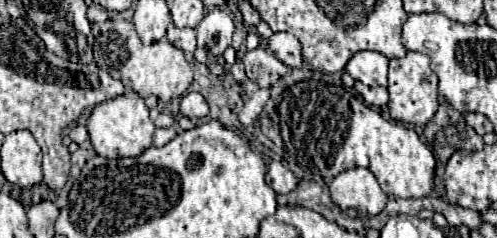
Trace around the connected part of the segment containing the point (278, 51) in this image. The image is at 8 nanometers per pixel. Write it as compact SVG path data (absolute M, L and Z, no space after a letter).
M275 32L269 38L269 48L273 54L289 68L301 68L303 56L301 56L301 42L289 34L289 32Z

